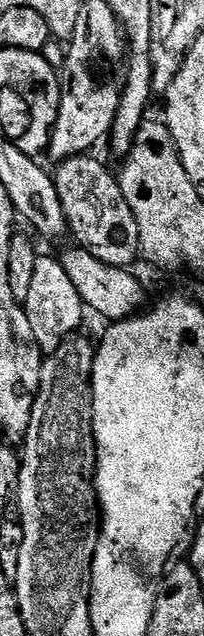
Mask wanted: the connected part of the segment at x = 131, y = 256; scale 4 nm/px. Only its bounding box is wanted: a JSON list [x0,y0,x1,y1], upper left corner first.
[53,155,140,269]

